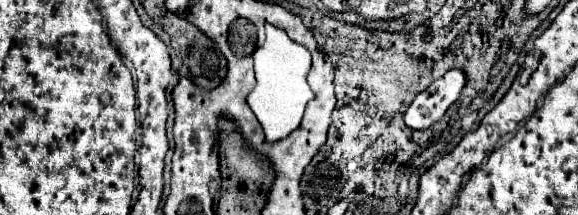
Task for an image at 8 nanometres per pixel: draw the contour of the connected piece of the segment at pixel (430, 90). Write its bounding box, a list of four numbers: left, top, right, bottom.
[403,70,465,130]

